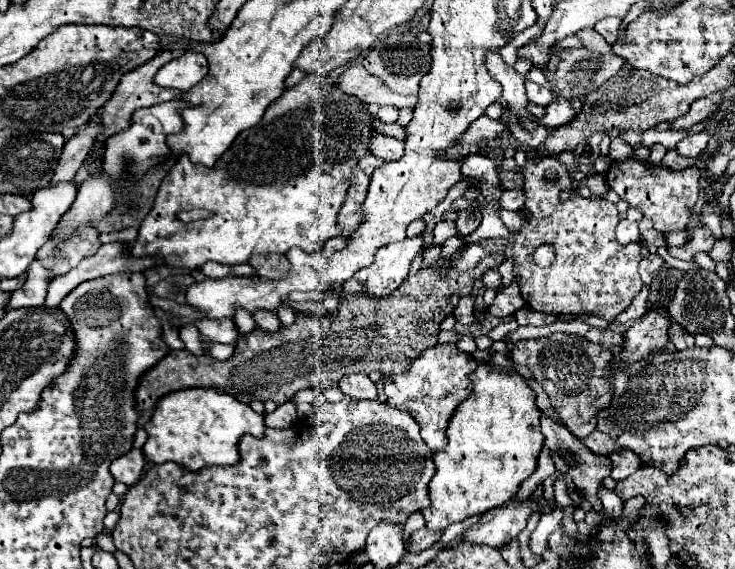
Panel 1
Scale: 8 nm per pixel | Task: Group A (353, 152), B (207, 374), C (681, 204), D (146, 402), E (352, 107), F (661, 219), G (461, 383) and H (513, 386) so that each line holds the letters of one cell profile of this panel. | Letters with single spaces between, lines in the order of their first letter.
A E
B D
C F
G
H

